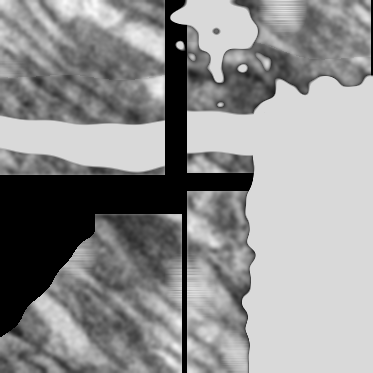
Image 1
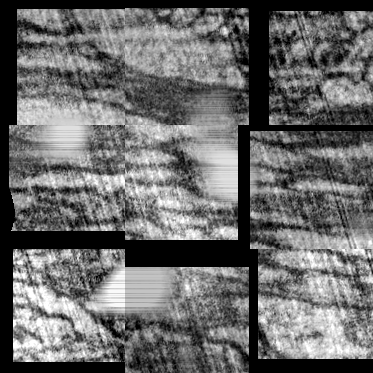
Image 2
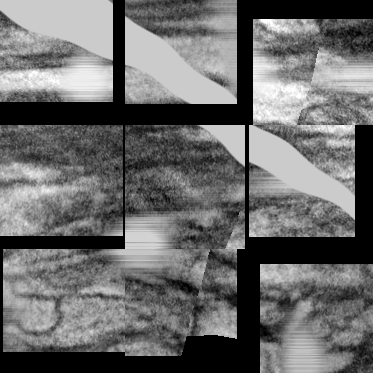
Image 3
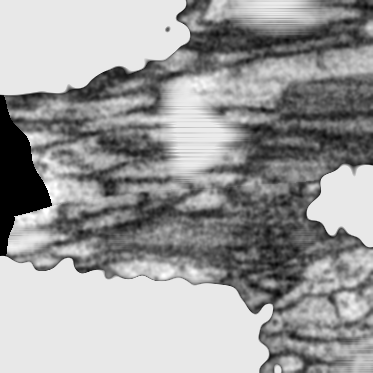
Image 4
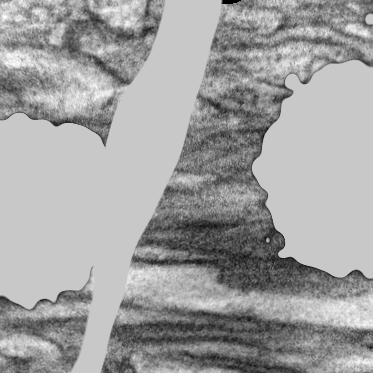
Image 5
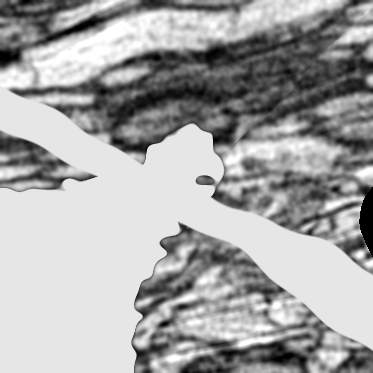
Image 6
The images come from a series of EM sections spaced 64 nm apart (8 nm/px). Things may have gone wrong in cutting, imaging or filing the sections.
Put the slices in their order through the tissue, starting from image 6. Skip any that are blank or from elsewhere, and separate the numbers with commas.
6, 3, 5, 4, 1, 2

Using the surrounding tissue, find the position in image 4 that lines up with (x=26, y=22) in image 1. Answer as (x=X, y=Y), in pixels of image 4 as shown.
(x=253, y=132)

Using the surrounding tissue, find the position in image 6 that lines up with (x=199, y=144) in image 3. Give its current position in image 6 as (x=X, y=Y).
(x=149, y=80)

